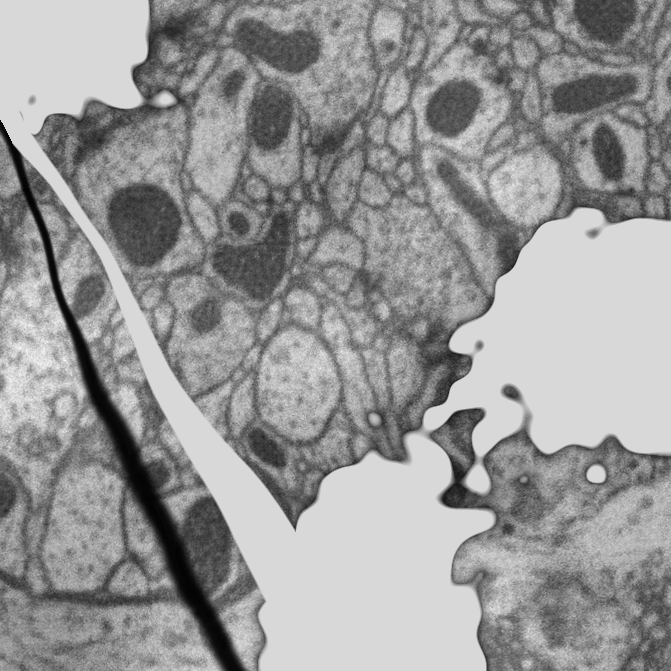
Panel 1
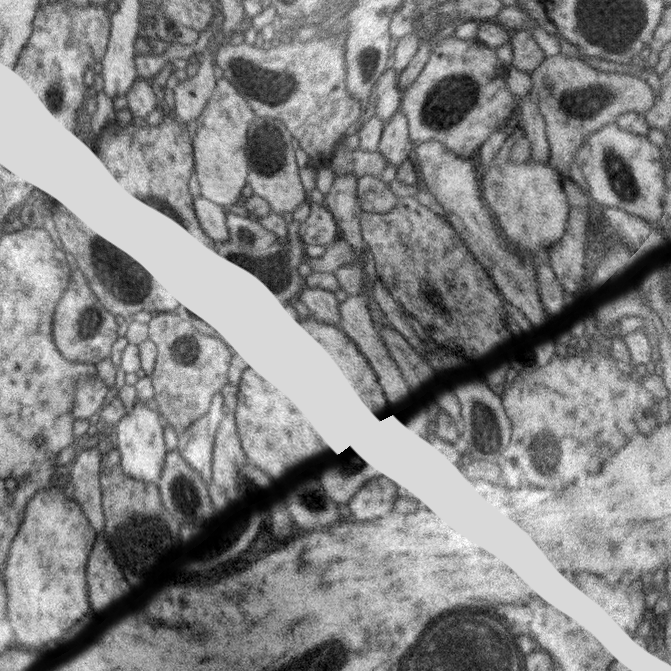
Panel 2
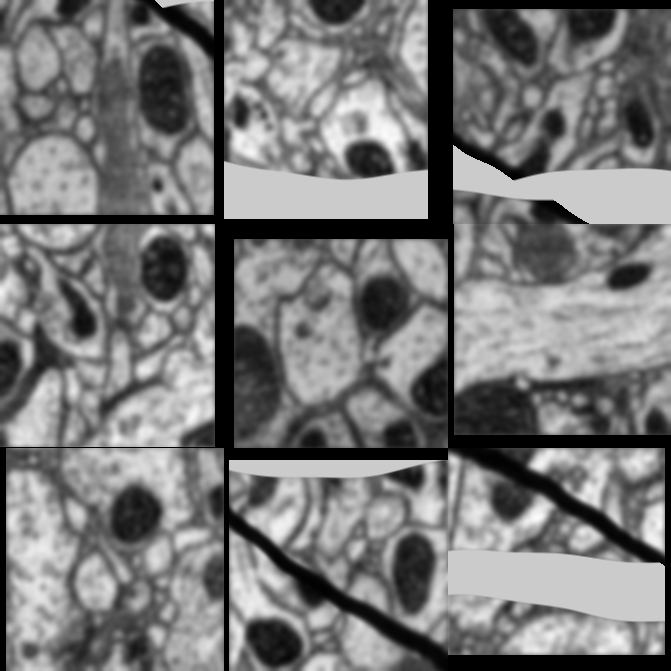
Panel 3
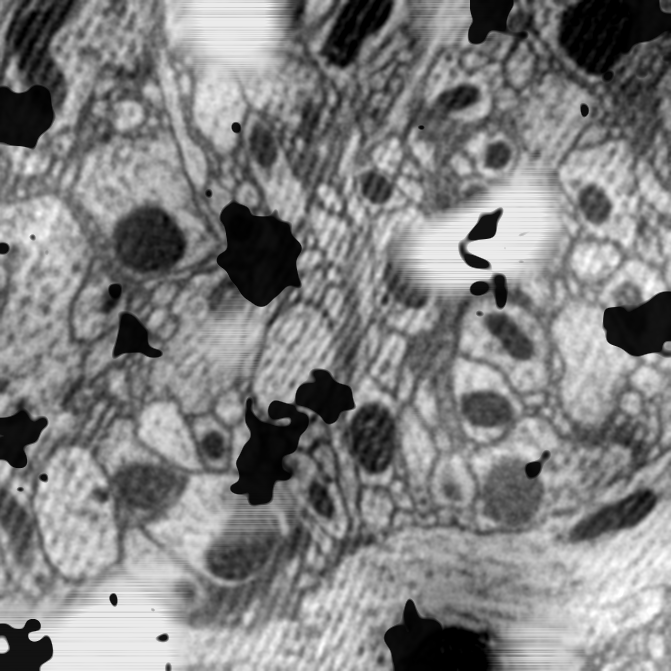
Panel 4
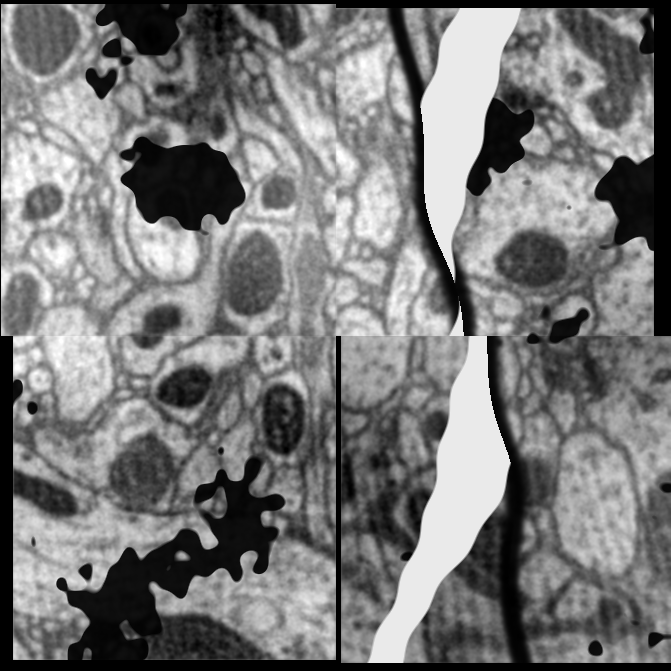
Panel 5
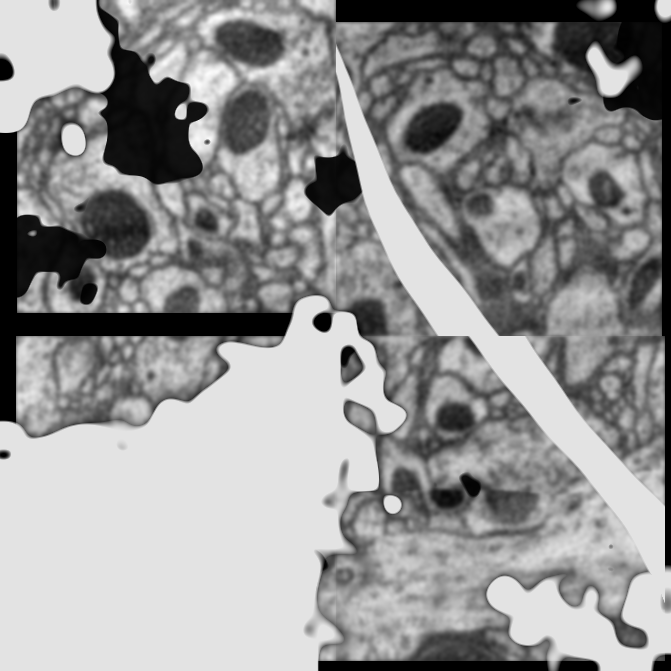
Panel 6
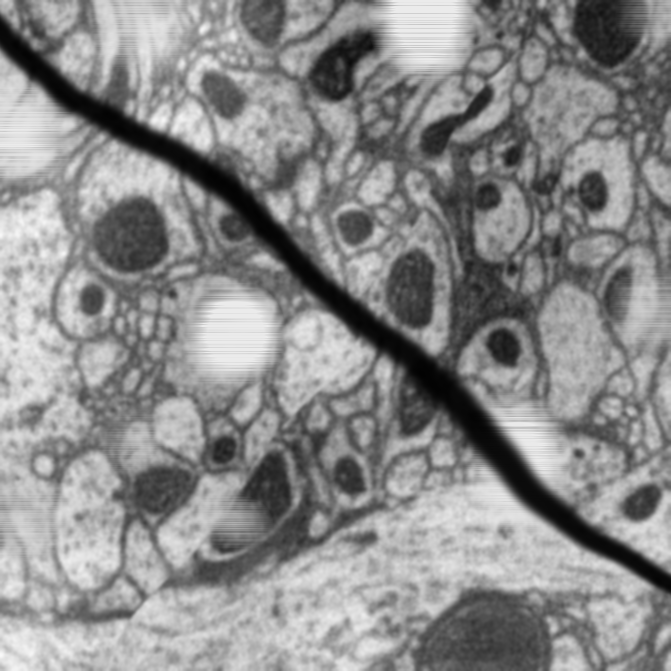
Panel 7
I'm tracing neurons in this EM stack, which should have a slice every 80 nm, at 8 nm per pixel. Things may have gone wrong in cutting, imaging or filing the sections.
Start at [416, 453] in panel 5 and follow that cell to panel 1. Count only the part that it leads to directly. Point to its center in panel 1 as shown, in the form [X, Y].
[242, 410]

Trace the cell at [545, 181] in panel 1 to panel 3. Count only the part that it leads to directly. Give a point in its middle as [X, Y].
[268, 502]

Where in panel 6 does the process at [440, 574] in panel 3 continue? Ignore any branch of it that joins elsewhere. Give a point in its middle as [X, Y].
[653, 276]

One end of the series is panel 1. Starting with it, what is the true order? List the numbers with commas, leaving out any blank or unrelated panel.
1, 2, 6, 7, 4, 5, 3

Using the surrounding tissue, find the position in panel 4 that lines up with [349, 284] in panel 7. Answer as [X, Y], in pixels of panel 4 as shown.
[374, 234]

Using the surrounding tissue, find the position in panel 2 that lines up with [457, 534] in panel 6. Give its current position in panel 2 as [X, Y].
[498, 483]

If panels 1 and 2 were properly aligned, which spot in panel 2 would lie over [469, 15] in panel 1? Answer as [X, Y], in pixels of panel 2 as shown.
[458, 10]

